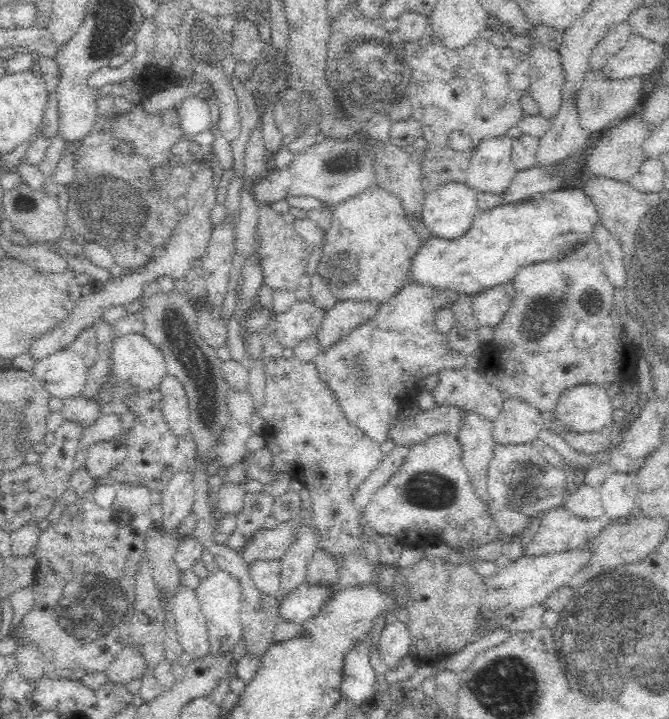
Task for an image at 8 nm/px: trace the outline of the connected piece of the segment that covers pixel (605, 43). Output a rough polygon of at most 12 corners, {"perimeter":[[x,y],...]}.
{"perimeter":[[627,21],[612,26],[594,48],[589,68],[602,71],[625,46]]}

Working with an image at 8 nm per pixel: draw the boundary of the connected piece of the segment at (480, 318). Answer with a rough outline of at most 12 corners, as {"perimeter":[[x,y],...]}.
{"perimeter":[[506,283],[470,297],[480,326],[494,329],[508,312],[515,288]]}

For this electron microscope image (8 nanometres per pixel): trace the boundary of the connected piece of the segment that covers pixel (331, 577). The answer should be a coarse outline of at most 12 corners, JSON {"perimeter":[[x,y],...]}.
{"perimeter":[[319,546],[308,563],[304,584],[338,586],[343,560]]}

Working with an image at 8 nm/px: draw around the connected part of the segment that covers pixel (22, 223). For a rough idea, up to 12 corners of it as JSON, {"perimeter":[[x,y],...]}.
{"perimeter":[[3,189],[13,228],[36,245],[64,238],[65,215],[45,190]]}

